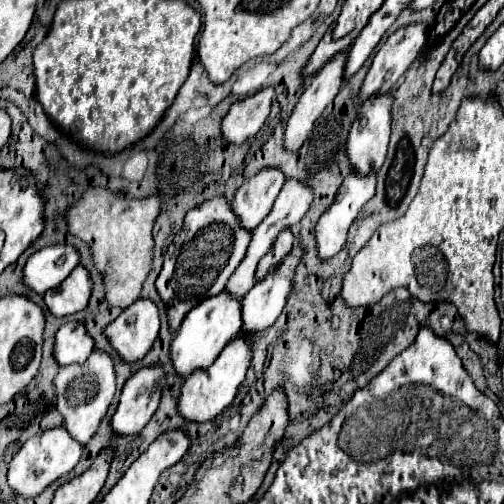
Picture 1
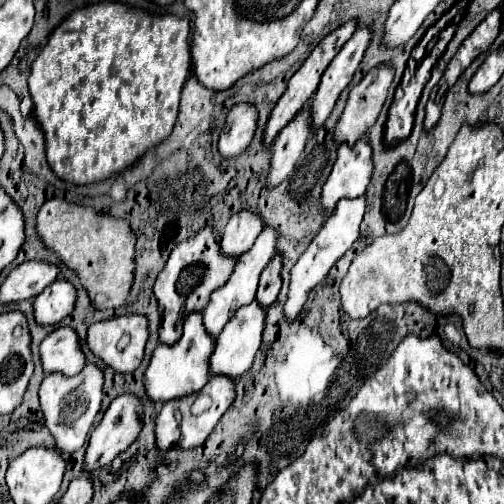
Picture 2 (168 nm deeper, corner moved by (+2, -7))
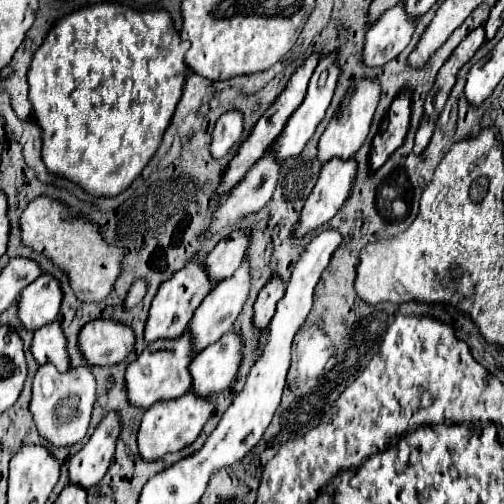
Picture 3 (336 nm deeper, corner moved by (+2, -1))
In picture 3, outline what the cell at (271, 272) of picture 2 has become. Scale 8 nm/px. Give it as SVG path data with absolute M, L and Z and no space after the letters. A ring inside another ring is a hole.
M274 276L258 294L256 302L254 302L254 326L256 330L266 330L274 312L276 312L276 304L278 300L284 296L284 282Z

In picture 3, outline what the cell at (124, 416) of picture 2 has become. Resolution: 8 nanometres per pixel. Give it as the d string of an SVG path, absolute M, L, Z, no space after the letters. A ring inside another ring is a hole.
M114 412L106 414L104 420L94 430L94 434L90 436L90 440L86 442L86 446L70 458L68 478L72 484L84 486L88 490L90 486L96 486L104 478L114 458L114 444L118 432L120 418Z

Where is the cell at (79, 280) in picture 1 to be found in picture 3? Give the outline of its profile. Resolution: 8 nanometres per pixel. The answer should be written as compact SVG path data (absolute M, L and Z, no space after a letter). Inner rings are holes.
M42 274L18 296L18 318L26 330L38 330L56 320L60 302L62 290L58 280L50 274Z

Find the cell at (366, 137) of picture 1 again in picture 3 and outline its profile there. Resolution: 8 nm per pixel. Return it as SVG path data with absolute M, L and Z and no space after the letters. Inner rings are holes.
M330 160L322 166L316 186L308 196L298 222L294 224L294 238L304 238L318 226L326 224L350 196L350 188L356 176L354 160Z

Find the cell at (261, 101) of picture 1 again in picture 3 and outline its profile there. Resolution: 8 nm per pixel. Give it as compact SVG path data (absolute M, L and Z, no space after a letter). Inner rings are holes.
M228 110L224 112L212 132L212 144L210 152L214 158L222 158L230 152L234 144L240 142L242 136L242 112L238 110Z

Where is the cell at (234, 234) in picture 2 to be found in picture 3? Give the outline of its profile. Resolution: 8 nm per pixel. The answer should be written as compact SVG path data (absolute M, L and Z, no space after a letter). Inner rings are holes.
M232 232L228 238L222 238L216 248L206 256L204 268L212 284L218 284L230 278L244 260L248 240L242 232Z

